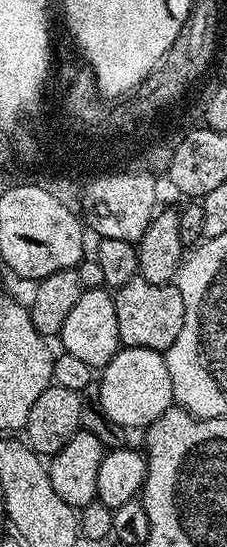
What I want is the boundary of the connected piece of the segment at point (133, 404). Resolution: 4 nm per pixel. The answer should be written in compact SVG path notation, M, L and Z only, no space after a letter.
M126 346L104 366L99 374L101 410L115 424L126 428L148 428L156 418L161 418L174 405L171 372L167 372L165 355L151 348Z

